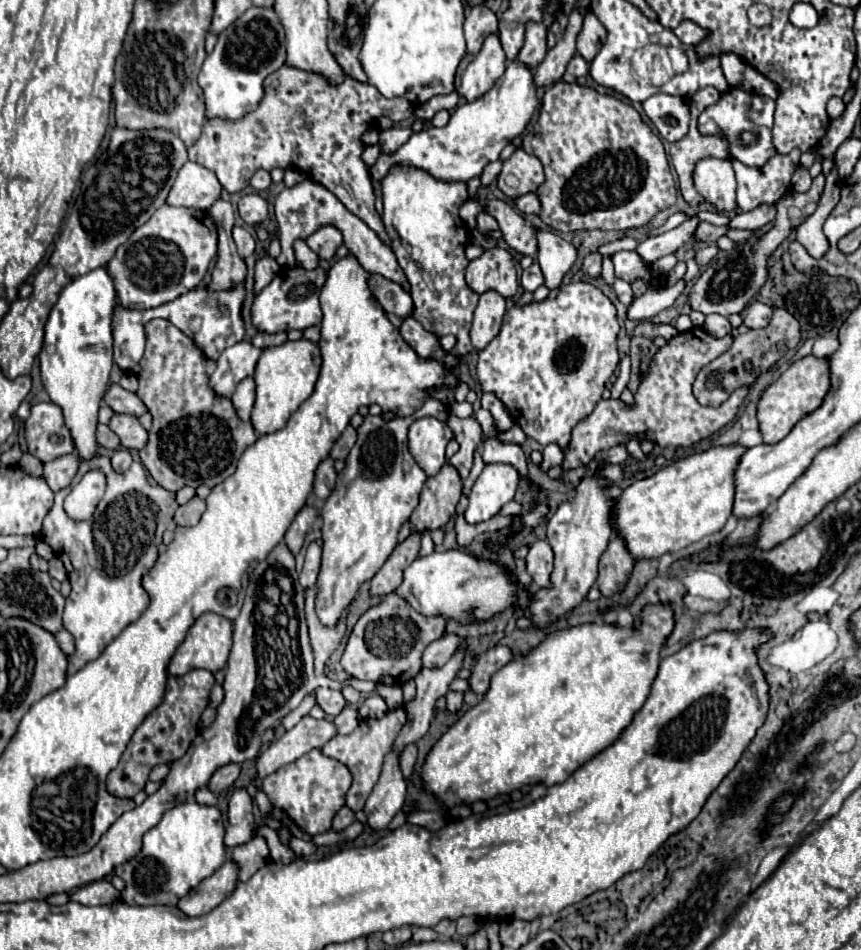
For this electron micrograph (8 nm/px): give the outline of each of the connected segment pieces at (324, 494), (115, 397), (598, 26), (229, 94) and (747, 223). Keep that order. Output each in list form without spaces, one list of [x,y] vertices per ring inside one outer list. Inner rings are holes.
[[[326,458],[316,470],[316,480],[314,480],[314,494],[320,502],[324,502],[332,490],[336,488],[336,470],[334,470],[334,460]]]
[[[112,384],[104,396],[104,402],[114,410],[114,412],[122,412],[122,414],[130,414],[130,416],[136,416],[140,418],[142,414],[148,412],[146,404],[134,394],[134,392],[128,392],[124,390],[122,386],[118,384]]]
[[[588,12],[588,18],[584,18],[584,30],[580,32],[580,38],[578,38],[578,54],[584,56],[584,60],[592,60],[600,46],[604,46],[606,42],[606,28],[604,24],[592,14]]]
[[[248,8],[228,30],[218,36],[214,52],[206,58],[198,84],[204,90],[206,116],[236,120],[252,112],[264,96],[264,78],[286,64],[286,34],[274,8]]]
[[[760,204],[750,212],[738,212],[732,220],[730,226],[732,228],[744,228],[744,230],[760,230],[766,224],[774,222],[776,218],[776,206],[774,204]]]

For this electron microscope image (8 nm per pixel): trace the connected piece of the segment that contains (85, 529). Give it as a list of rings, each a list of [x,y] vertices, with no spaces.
[[[96,454],[80,462],[74,484],[92,468],[100,468],[108,478],[106,494],[94,516],[90,520],[72,520],[64,512],[64,498],[72,490],[72,486],[68,486],[56,492],[54,506],[44,518],[40,534],[58,556],[64,556],[62,560],[72,584],[64,608],[64,628],[76,638],[76,652],[68,656],[68,674],[74,674],[92,658],[98,658],[102,650],[148,608],[150,596],[142,586],[142,576],[158,558],[162,534],[176,528],[176,492],[152,484],[142,462],[132,462],[126,472],[116,472],[108,456]]]

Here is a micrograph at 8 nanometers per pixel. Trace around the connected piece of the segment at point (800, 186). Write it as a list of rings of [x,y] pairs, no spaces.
[[[800,166],[800,168],[796,170],[796,174],[792,176],[792,188],[794,188],[796,192],[808,192],[810,186],[812,186],[812,176],[810,176],[810,172],[808,172],[806,168]]]

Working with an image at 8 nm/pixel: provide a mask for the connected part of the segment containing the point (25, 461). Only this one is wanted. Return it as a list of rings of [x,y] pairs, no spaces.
[[[26,452],[23,454],[19,465],[26,473],[34,477],[42,478],[42,468],[44,468],[44,466],[42,466],[42,463],[30,453]]]

